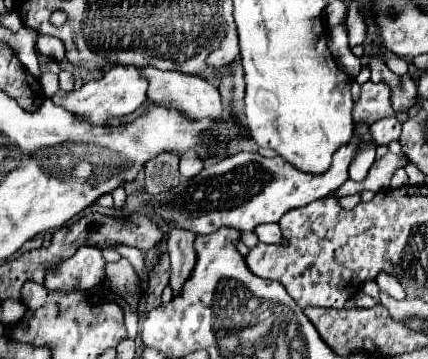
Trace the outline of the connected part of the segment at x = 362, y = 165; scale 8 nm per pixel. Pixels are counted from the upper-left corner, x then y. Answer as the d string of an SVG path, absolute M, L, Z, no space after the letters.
M360 125L354 133L362 133L364 143L360 147L360 155L356 155L356 159L352 161L352 167L350 167L348 173L350 173L352 181L362 181L368 175L368 169L374 163L374 151L376 151L376 147L372 147L372 143L368 143L368 125Z

